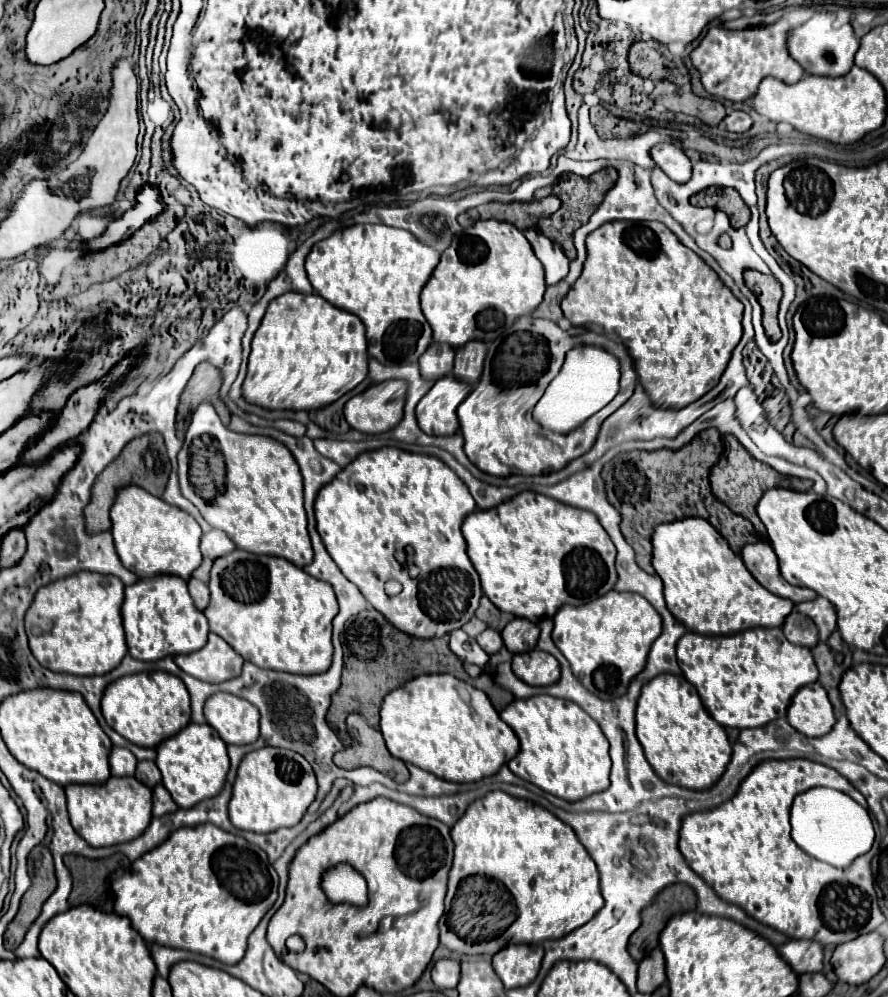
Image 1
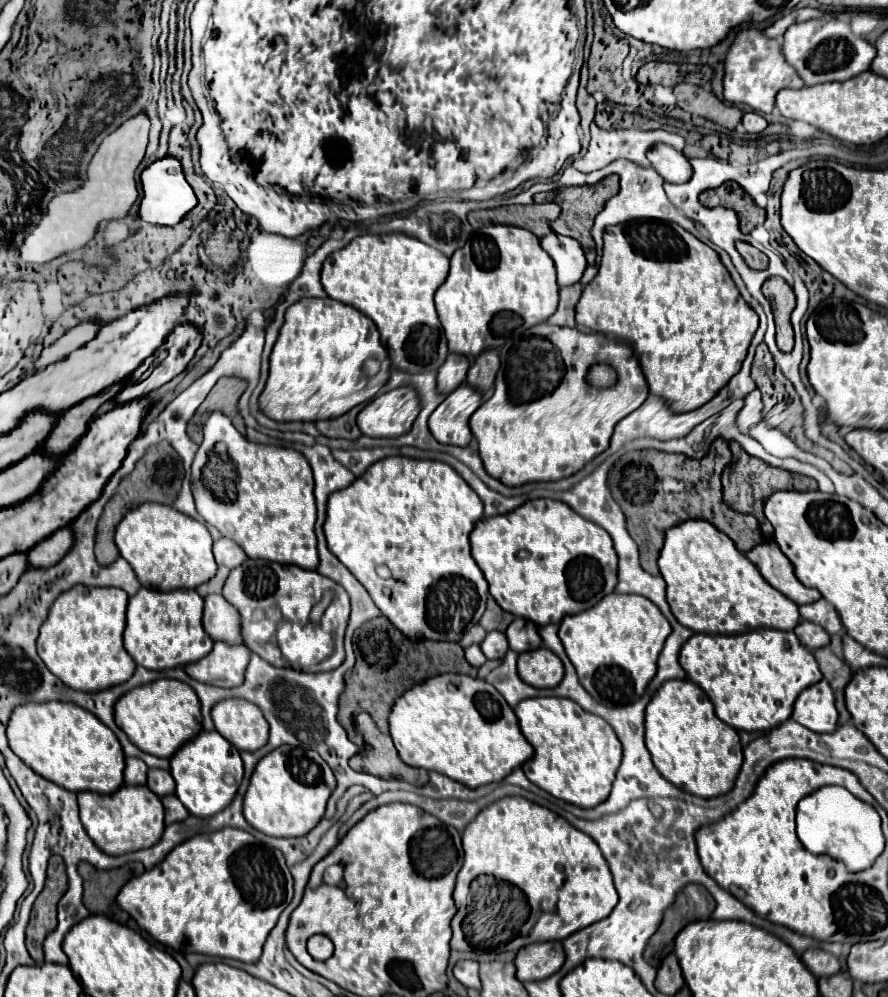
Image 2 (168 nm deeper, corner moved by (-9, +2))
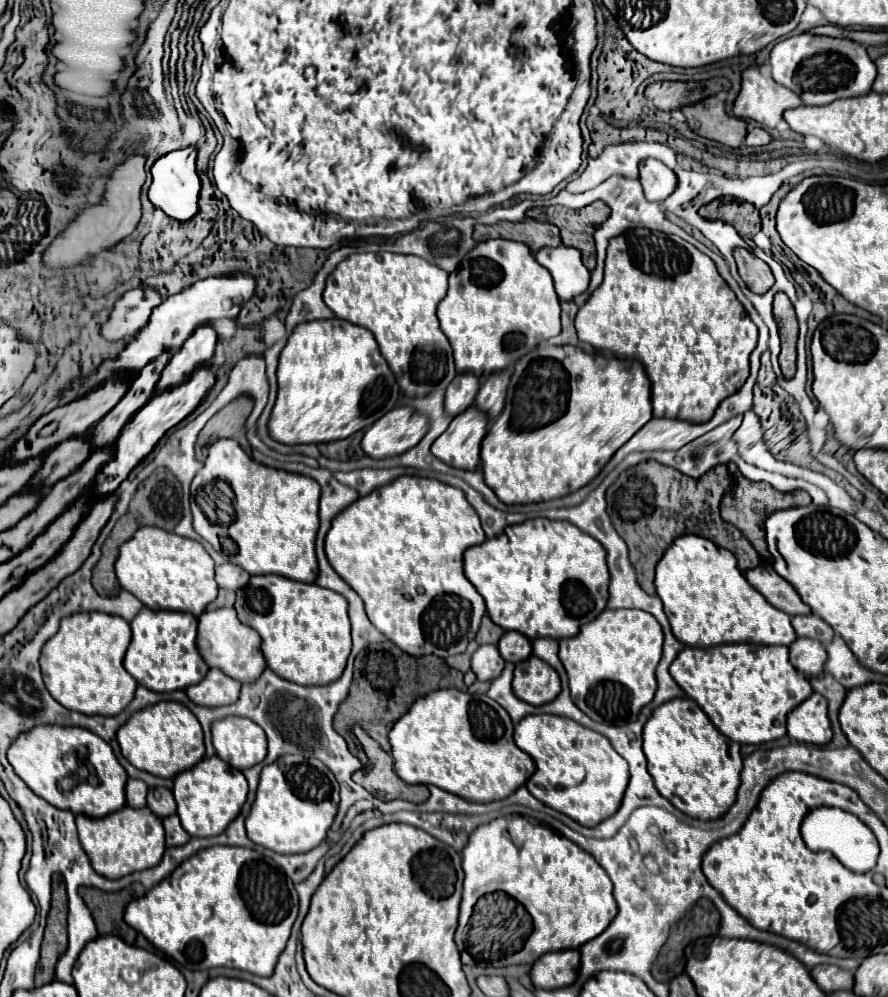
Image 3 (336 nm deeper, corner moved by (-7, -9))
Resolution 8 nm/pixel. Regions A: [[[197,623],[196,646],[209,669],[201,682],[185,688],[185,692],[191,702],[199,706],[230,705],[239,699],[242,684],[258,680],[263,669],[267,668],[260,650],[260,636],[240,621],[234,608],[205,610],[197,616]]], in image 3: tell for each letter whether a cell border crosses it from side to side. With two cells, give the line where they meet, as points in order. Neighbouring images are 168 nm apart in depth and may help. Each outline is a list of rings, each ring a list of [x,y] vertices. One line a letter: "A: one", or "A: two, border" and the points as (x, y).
A: two, border (209, 668), (217, 667), (242, 683)

